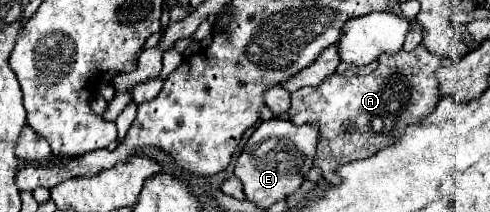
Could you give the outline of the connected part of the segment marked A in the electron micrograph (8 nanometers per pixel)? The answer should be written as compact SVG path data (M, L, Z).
M423 44L415 50L399 50L395 54L381 54L379 66L369 76L339 76L333 74L319 86L301 88L291 94L291 108L295 112L291 122L315 124L319 122L321 140L317 144L315 166L321 168L323 178L329 184L339 184L337 170L353 160L369 158L381 148L387 148L405 132L409 124L417 124L427 118L427 100L431 100L431 88L437 88L435 70L455 64L453 58L435 56Z

